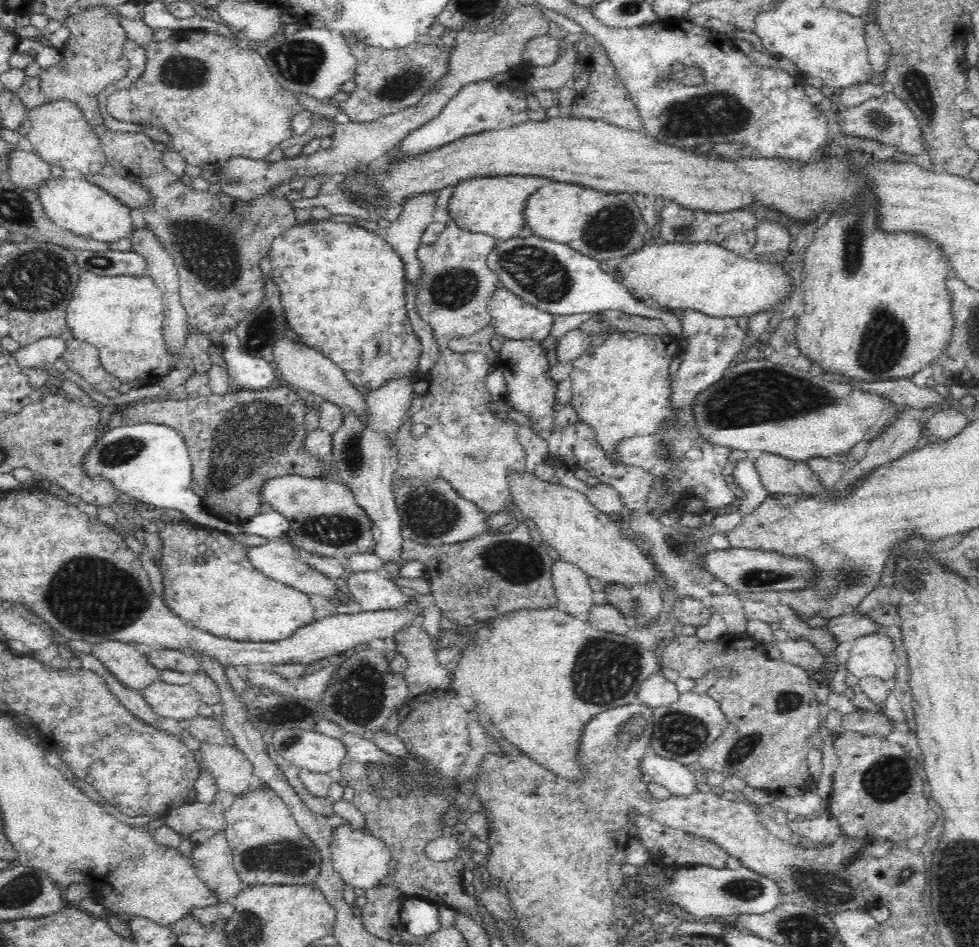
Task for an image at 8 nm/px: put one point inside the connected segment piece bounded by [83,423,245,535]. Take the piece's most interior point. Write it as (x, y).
(150, 462)

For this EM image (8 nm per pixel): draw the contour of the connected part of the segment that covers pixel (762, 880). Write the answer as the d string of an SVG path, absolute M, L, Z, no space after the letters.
M706 865L678 866L669 884L661 888L661 902L674 902L695 916L697 920L709 917L724 917L732 914L764 914L774 910L780 904L780 896L785 895L772 879L741 866L736 870L724 867L715 869Z

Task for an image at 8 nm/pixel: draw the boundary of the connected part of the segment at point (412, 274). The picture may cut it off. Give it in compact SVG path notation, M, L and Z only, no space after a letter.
M422 193L405 200L400 216L383 232L388 244L394 247L404 261L407 282L415 285L422 274L416 250L421 245L420 238L424 229L433 220L438 195L439 193Z

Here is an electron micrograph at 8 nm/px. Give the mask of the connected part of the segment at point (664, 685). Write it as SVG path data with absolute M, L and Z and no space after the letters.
M660 671L648 676L640 685L637 698L638 702L647 704L652 709L658 706L668 706L679 699L680 691L676 683L663 677Z

